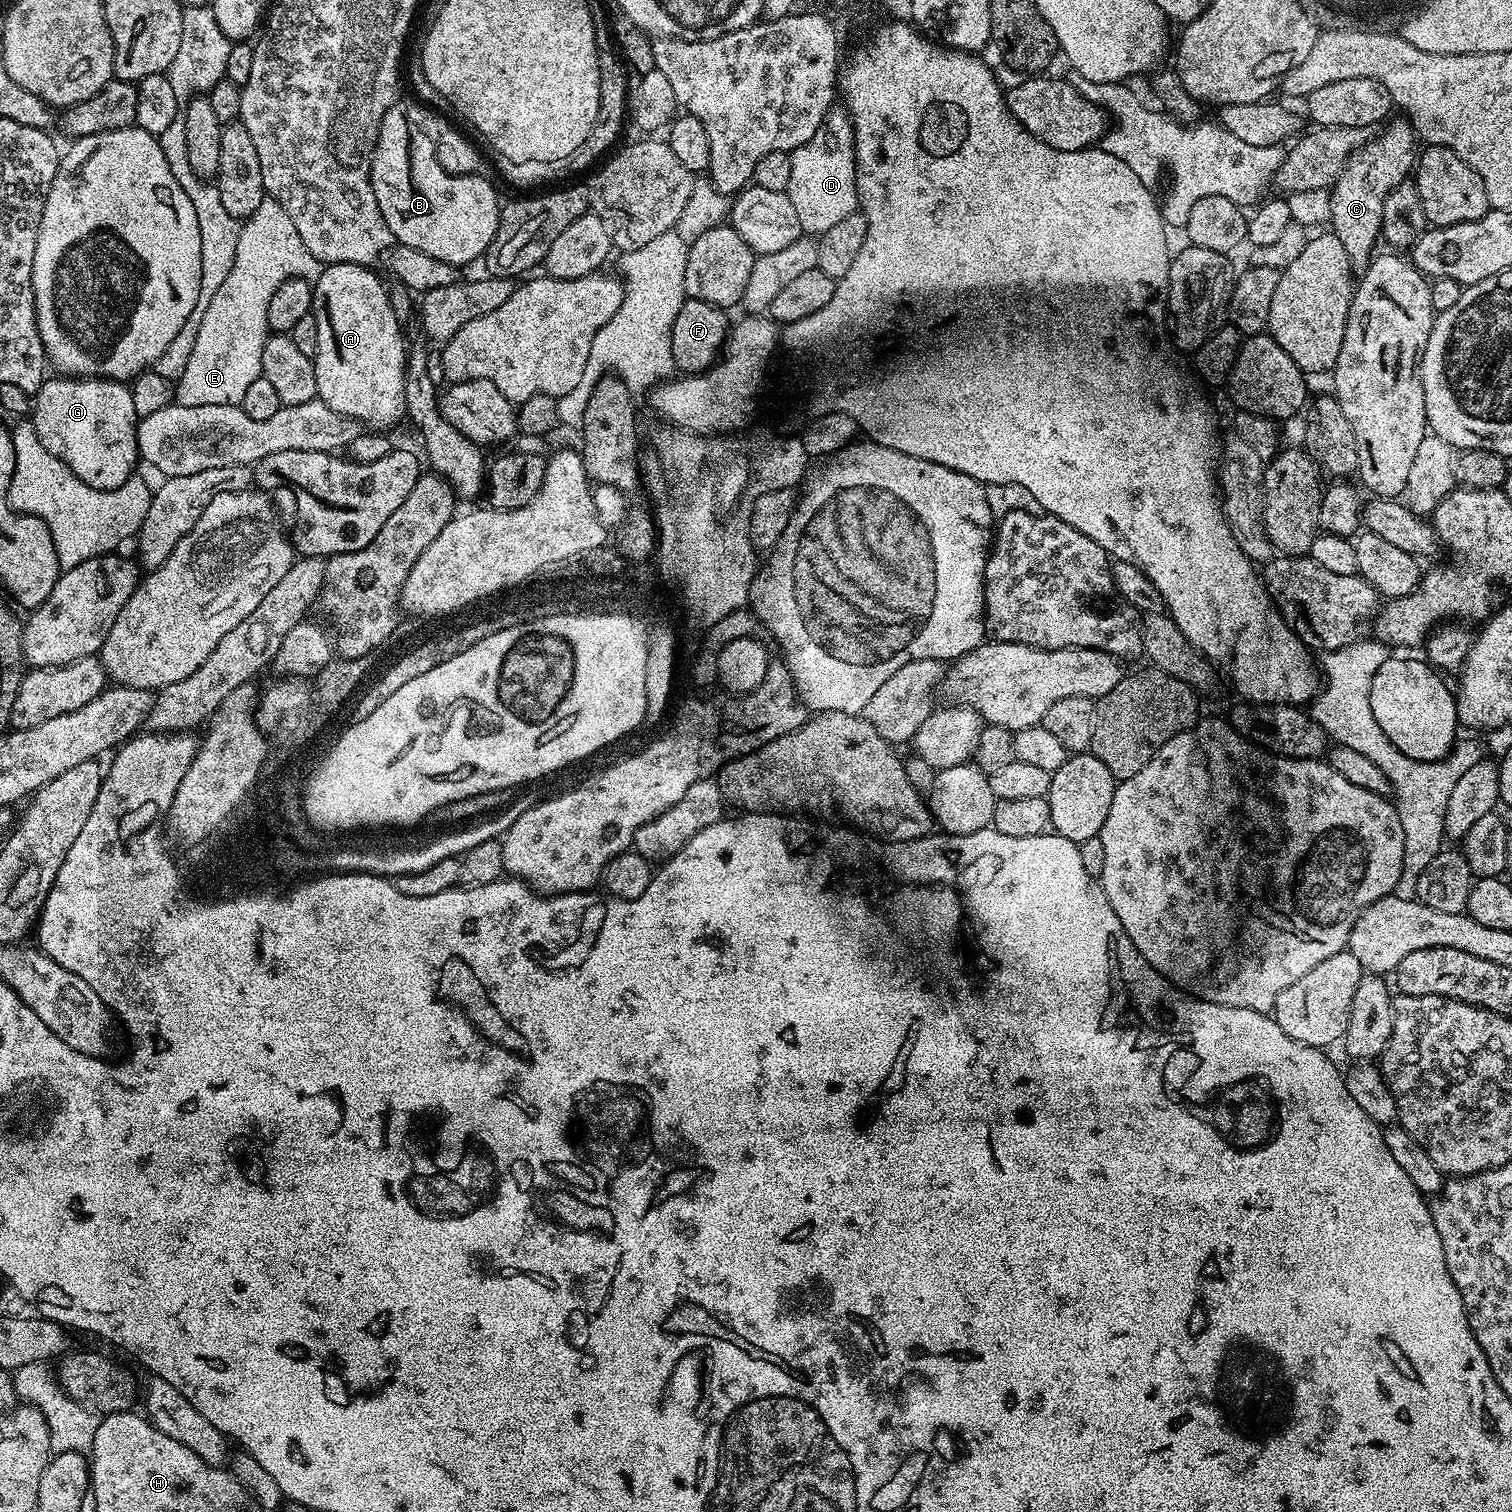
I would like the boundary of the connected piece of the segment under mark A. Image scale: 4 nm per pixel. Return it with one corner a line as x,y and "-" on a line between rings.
329,264
321,271
320,277
314,282
312,289
312,310
310,315
318,322
318,350
314,357
316,365
316,377
318,378
318,399
330,406
331,410
336,410
338,414
346,415
352,419
359,420
364,426
372,430
392,430
400,419
405,419
406,409
404,406
404,361
406,359
406,340
400,333
402,321
394,314
392,309
392,298
389,289
384,289
384,284
375,276
371,267
362,264

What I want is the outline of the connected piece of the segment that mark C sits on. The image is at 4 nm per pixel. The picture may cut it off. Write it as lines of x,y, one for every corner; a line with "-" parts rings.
1406,118
1389,119
1383,125
1382,131
1368,144
1357,149
1344,164
1340,176
1330,188
1329,215
1331,231
1342,238
1342,246
1346,246
1346,252
1350,254
1350,262
1357,273
1364,273
1368,268
1369,260
1373,259
1377,251
1376,240
1381,239
1380,227
1382,226
1382,206
1394,186
1405,183
1413,175
1418,159
1418,137
1412,128
1412,124

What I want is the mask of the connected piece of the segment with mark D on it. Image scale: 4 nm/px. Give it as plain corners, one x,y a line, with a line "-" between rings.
833,106
826,118
822,118
822,126
818,126
814,138
790,155
792,165
787,194
805,233
823,234
830,226
842,222
842,218
858,211
855,132
852,118
843,107

